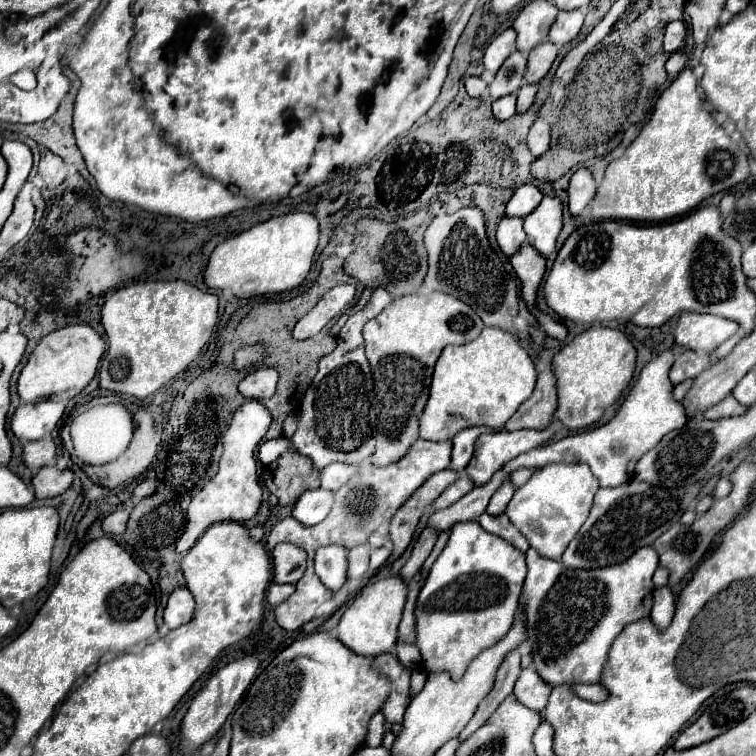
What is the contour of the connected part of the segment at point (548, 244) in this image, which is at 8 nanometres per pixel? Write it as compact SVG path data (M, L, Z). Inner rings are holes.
M544 197L542 203L524 219L524 231L528 235L528 243L548 257L554 247L558 233L562 229L562 203L556 197Z

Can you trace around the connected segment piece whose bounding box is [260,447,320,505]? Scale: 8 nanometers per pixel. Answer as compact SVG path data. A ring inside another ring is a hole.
M288 447L274 467L264 471L260 477L268 491L278 497L278 505L294 505L306 489L316 489L320 485L318 475L320 471L312 467L310 459Z

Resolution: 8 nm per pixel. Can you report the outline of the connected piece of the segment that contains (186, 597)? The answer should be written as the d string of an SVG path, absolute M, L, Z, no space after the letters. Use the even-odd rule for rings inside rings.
M178 587L172 591L168 605L164 609L164 623L168 629L176 629L192 619L194 613L194 597L186 587Z

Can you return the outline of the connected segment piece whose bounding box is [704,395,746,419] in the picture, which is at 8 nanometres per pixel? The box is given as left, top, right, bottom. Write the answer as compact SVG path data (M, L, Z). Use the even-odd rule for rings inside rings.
M732 395L724 397L718 405L710 407L706 413L704 413L704 419L722 419L722 417L734 417L734 415L740 415L744 413L746 407L740 405Z

